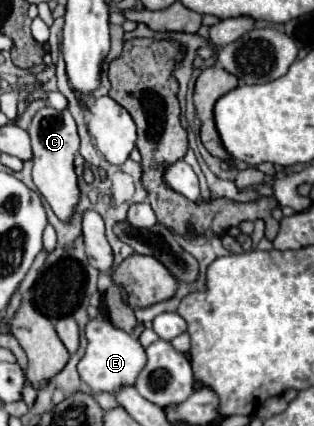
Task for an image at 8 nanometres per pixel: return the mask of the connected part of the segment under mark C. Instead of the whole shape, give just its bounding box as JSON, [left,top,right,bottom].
[29,106,79,222]

